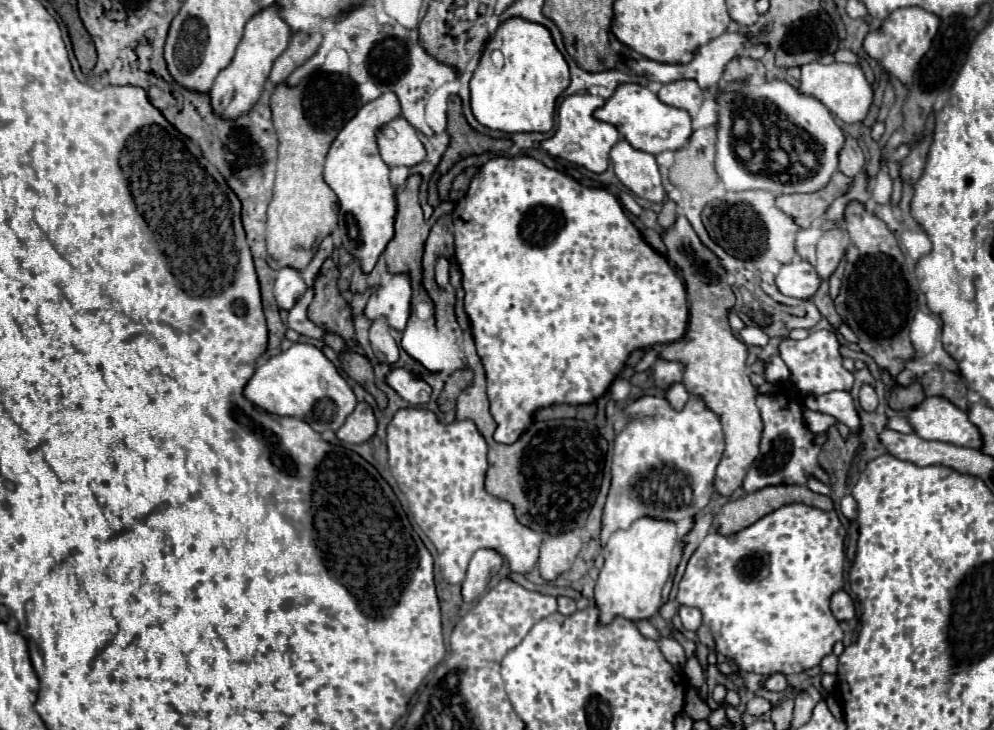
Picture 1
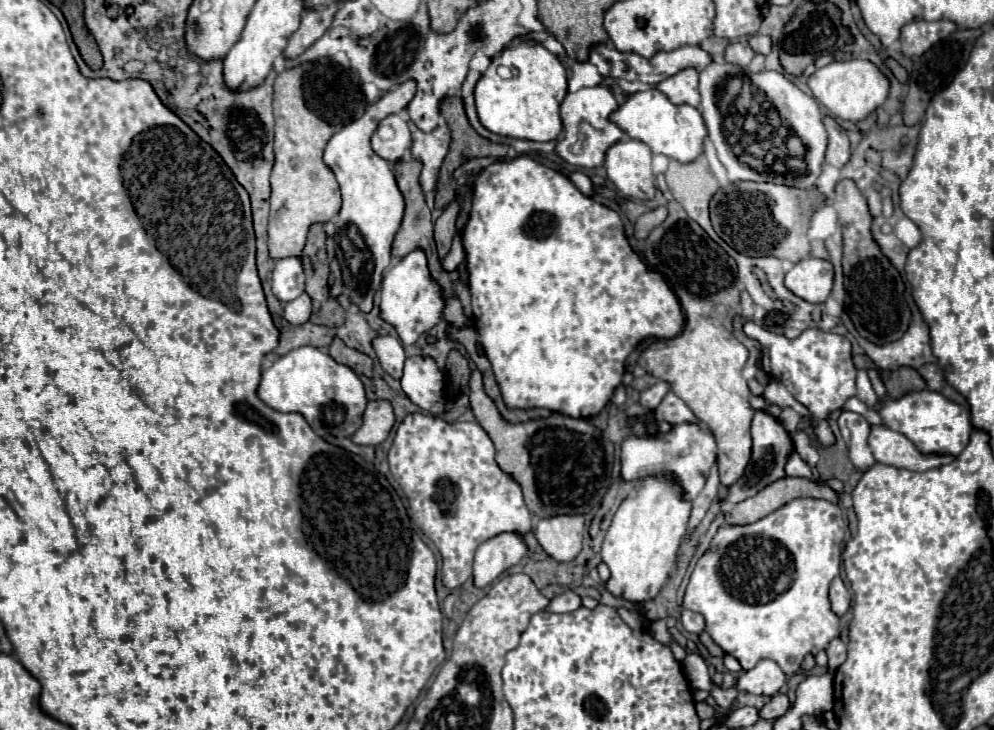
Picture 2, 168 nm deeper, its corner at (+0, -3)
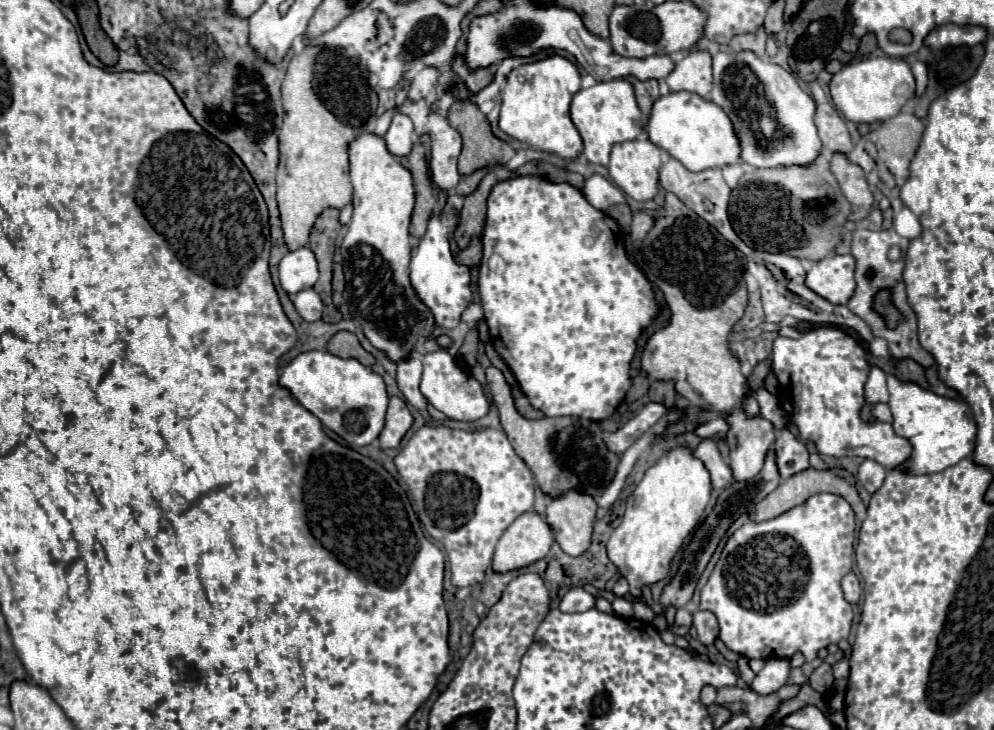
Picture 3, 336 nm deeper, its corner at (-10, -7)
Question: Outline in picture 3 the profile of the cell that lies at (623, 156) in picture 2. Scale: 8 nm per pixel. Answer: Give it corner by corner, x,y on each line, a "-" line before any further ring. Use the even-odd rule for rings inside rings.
638,138
612,146
608,174
628,196
638,202
646,202
658,192
660,164
660,148
650,140

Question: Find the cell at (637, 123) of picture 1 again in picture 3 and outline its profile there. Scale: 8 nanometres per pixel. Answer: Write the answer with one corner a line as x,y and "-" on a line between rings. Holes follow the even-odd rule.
670,92
654,102
652,114
646,122
648,138
664,148
670,156
680,160
690,172
702,172
708,168
722,168
728,164
740,164
740,140
732,128
728,114
702,96
692,92

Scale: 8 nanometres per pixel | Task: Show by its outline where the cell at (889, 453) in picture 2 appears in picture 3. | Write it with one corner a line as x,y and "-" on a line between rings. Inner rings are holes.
834,326
804,332
796,340
778,336
772,350
772,370
780,382
778,400
788,422
798,428
800,440
814,442
818,454
870,458
888,470
910,456
912,446
902,436
896,436
892,424
870,424
860,416
870,364
858,338

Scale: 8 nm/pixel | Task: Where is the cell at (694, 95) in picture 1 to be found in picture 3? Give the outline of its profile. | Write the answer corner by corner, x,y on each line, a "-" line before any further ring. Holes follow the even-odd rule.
694,50
676,62
674,70
666,76
666,84
672,92
688,90
700,94
702,98
710,96
712,90
712,56
706,50

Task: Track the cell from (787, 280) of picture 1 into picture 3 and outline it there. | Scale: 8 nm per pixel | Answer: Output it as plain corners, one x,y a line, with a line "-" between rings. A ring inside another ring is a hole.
850,254
822,258
810,268
806,286
832,304
846,304
856,290
854,268
856,260

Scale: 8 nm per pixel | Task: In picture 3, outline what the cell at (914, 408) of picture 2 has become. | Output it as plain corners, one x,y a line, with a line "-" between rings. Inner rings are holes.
888,376
888,390
888,404
894,416
892,426
898,436
904,436
912,444
910,458
896,466
896,470
906,474
934,474
958,464
974,452
976,424
972,418
972,408
966,402
938,396
914,382
900,382
896,376

